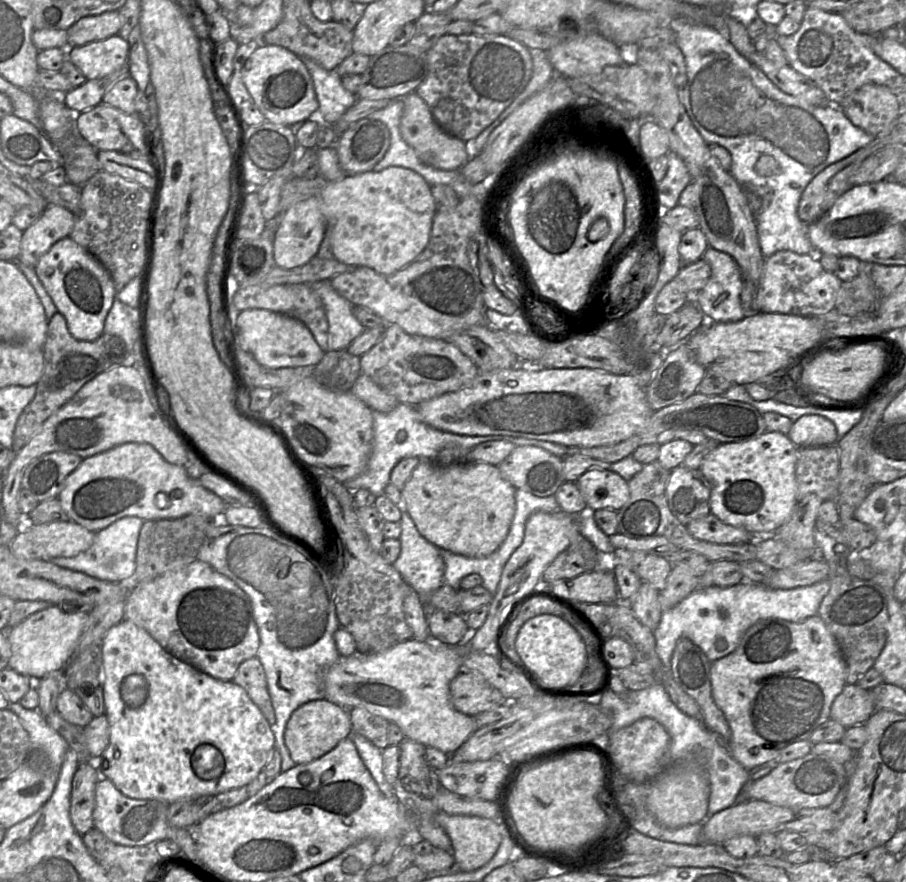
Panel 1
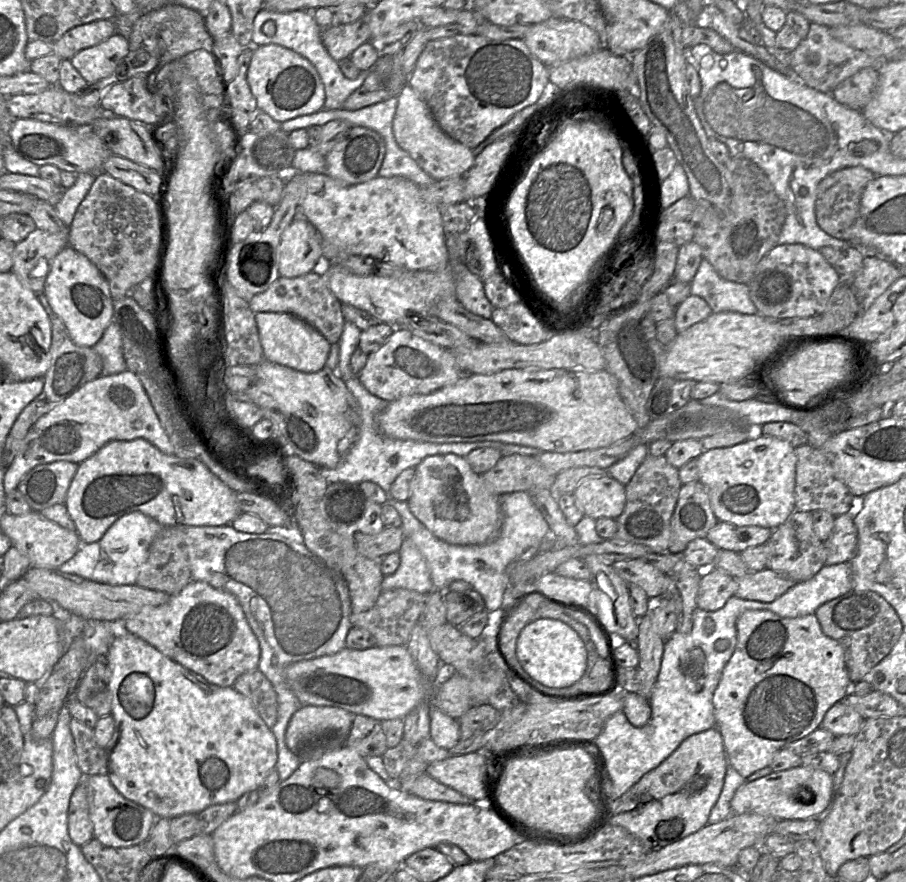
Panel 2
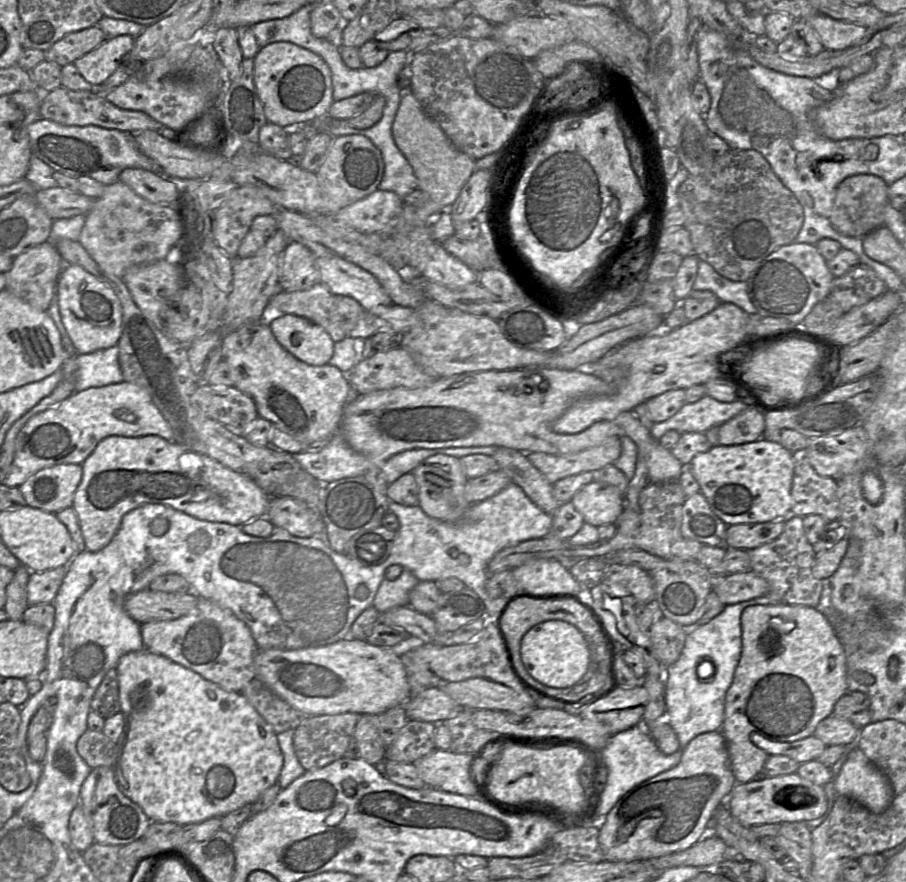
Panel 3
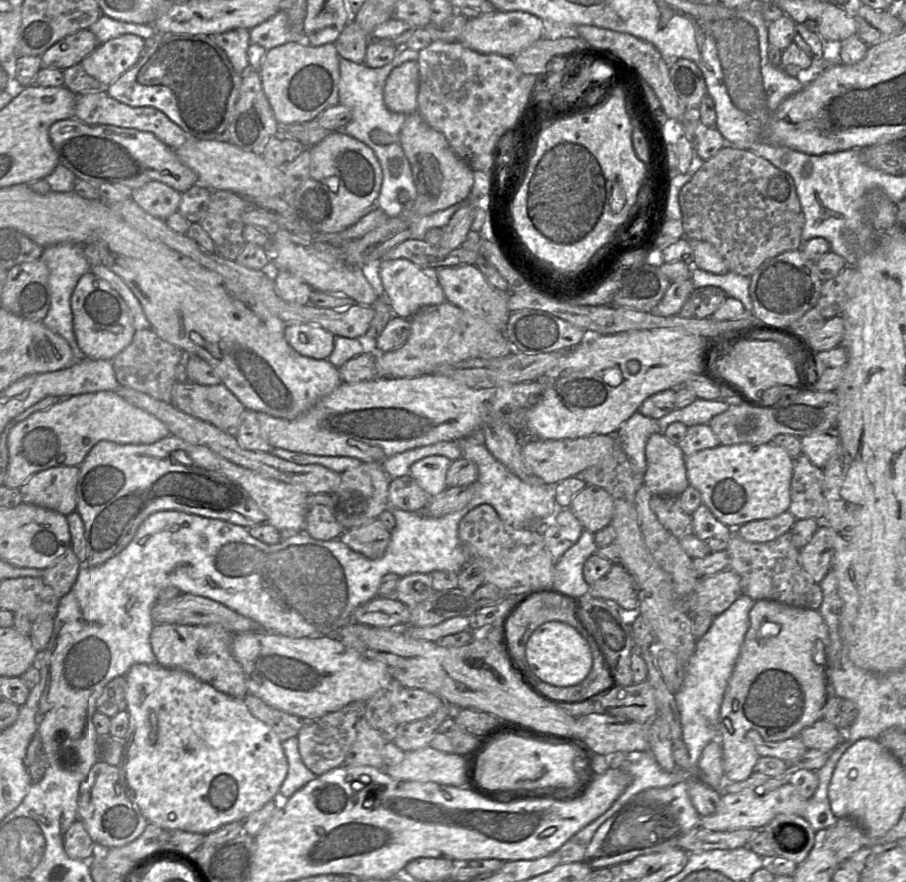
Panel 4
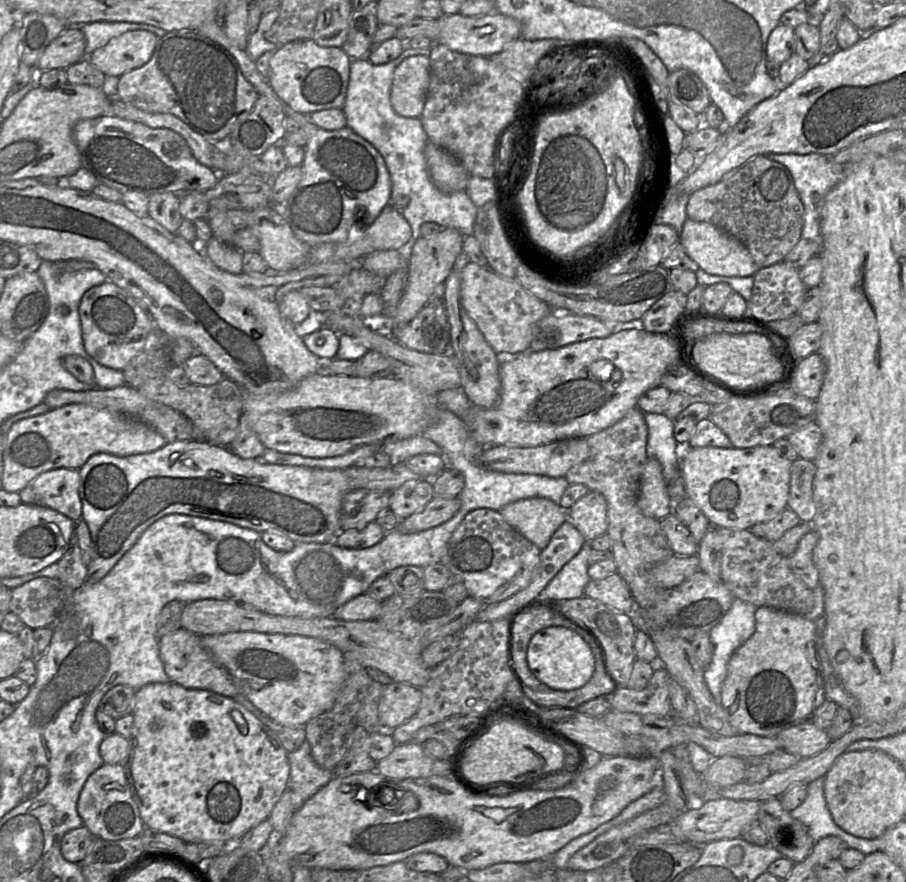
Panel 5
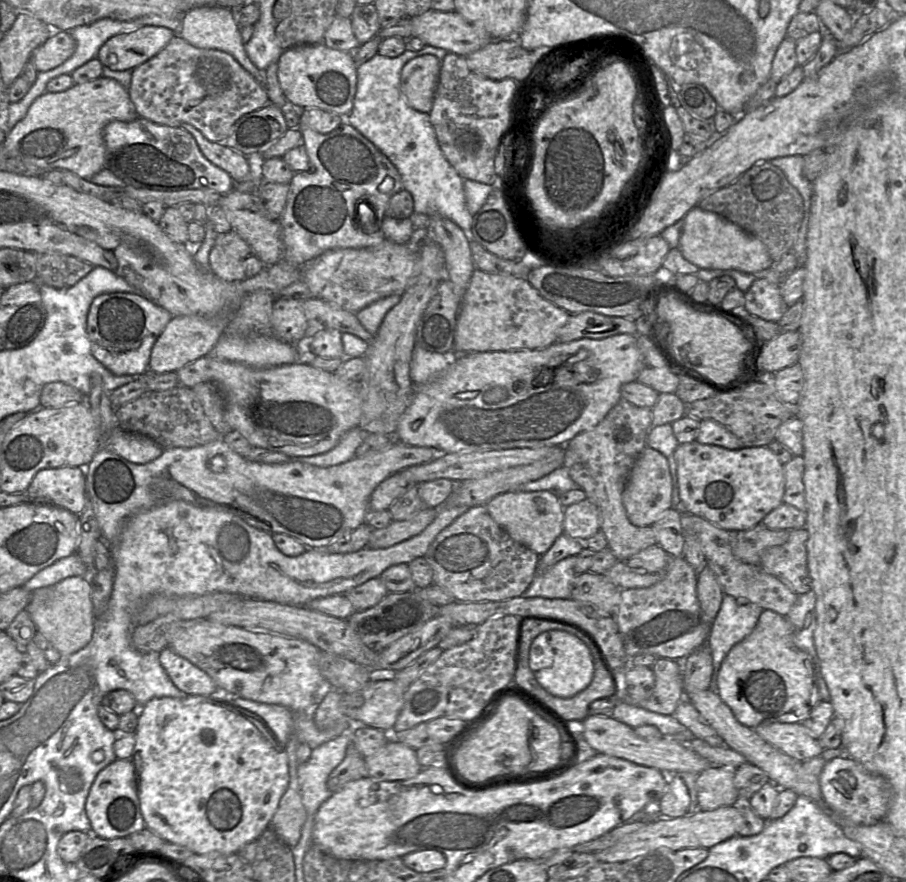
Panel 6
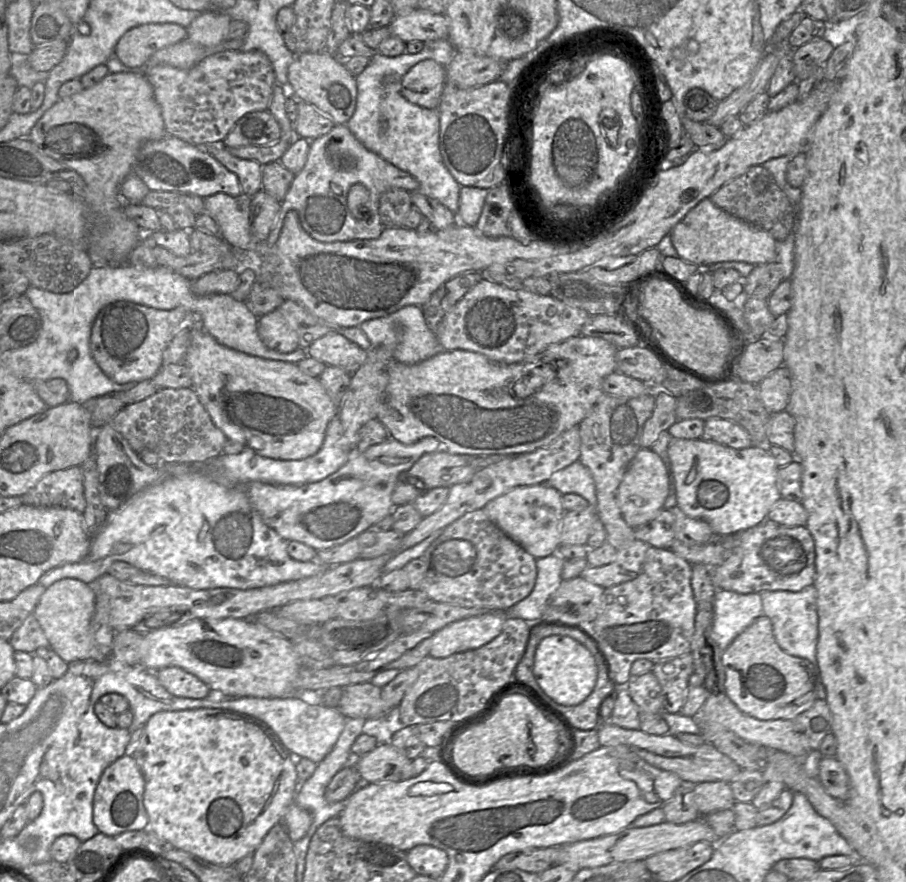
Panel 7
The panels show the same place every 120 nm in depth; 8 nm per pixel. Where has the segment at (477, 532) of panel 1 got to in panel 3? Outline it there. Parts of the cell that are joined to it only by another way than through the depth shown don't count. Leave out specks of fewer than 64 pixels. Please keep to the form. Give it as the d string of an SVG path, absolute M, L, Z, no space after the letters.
M436 454L421 461L412 471L419 488L418 506L431 518L454 523L465 514L469 503L464 491L468 480L457 457Z

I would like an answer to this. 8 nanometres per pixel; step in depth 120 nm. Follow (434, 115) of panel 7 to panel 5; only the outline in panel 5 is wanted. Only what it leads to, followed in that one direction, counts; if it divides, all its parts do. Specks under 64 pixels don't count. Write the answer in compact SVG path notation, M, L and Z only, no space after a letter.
M408 48L394 60L381 65L372 64L367 58L352 60L350 63L349 82L345 97L345 103L342 110L346 117L346 125L357 135L368 141L383 157L391 179L391 196L388 205L395 207L395 200L399 195L409 197L408 205L401 210L402 216L411 227L411 238L418 240L421 237L420 226L425 222L435 222L443 228L455 228L463 236L473 234L474 222L476 219L478 207L469 198L465 190L444 193L441 192L432 182L426 165L424 149L429 141L428 136L423 129L419 118L402 117L392 108L390 102L390 91L393 80L393 74L396 67L406 58L416 55L430 55L431 48Z

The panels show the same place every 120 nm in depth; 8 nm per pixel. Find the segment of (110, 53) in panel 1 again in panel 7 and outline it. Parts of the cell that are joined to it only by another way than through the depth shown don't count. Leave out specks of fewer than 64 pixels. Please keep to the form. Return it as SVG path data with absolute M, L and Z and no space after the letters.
M149 23L128 30L117 42L113 56L130 68L144 67L159 50L187 37L185 27L173 23Z

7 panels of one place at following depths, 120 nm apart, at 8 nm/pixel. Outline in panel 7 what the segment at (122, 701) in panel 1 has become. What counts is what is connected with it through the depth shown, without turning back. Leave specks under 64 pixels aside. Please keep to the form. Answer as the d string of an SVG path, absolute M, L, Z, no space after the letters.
M197 708L178 711L160 711L153 714L146 724L137 744L130 749L145 780L143 805L149 818L149 830L170 842L176 849L187 851L210 863L234 866L247 854L254 853L268 831L282 822L288 807L294 802L299 787L295 758L285 748L277 734L261 720L232 710Z

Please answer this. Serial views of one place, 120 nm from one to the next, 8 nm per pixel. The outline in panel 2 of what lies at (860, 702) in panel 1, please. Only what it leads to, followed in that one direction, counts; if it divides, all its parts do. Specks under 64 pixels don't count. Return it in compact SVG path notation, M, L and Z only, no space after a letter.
M838 701L826 712L821 727L835 737L856 735L864 723L864 718L846 702Z

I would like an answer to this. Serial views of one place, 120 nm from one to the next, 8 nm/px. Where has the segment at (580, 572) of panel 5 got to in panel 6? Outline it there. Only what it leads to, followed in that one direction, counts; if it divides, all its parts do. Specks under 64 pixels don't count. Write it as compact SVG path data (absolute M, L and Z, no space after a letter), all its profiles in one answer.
M576 556L566 557L553 566L537 572L524 595L548 599L570 599L577 576L574 571L575 559Z

